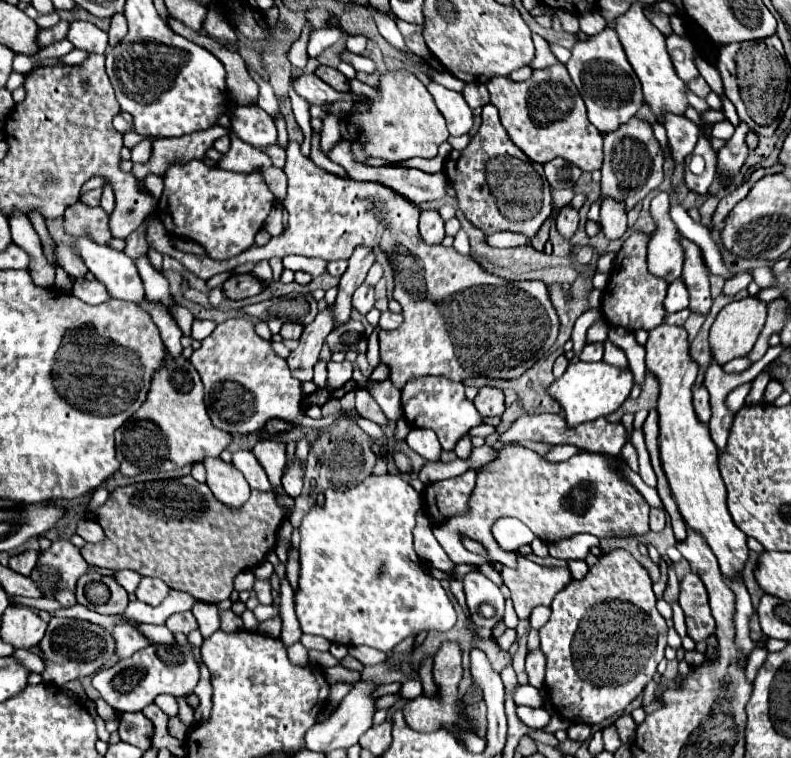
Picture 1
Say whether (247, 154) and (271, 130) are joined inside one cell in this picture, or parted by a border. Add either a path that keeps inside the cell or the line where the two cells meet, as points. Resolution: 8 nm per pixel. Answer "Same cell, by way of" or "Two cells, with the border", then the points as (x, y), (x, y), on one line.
Two cells, with the border (229, 114), (232, 130), (237, 134), (237, 137), (240, 137), (245, 143), (253, 145), (253, 147), (265, 150)

